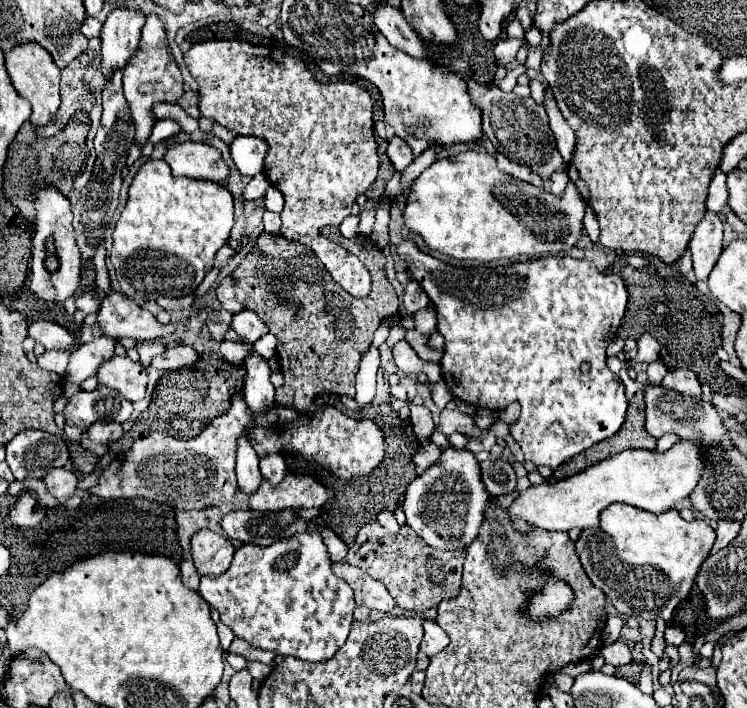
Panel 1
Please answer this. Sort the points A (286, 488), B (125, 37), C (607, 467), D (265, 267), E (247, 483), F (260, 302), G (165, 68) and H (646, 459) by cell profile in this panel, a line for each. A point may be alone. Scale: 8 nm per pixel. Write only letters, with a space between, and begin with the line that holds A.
A
B
C H
D F
E
G

